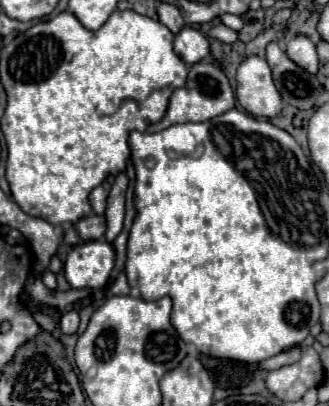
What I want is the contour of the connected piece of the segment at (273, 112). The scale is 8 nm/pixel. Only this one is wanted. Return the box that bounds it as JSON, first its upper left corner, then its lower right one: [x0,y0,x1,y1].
[236,56,282,116]

